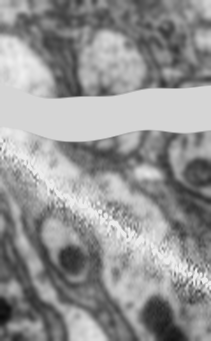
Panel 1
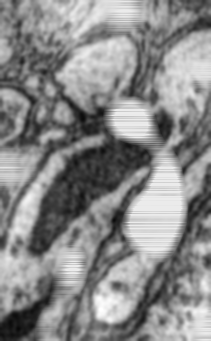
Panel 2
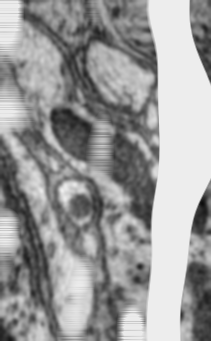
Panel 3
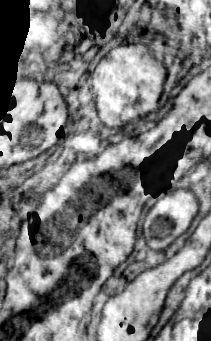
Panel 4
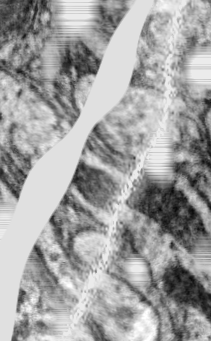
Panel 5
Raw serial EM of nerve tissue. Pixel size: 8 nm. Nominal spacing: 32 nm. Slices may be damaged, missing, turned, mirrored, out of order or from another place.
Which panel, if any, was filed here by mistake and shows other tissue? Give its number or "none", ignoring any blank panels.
none

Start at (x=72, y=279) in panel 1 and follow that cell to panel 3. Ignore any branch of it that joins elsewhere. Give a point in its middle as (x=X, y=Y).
(x=73, y=194)

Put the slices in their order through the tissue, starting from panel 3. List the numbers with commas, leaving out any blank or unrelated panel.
3, 2, 5, 4, 1

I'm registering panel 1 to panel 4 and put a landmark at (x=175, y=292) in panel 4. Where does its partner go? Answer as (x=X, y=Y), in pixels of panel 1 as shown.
(x=58, y=328)

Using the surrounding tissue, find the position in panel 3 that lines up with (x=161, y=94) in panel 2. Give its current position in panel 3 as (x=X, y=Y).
(x=64, y=95)

